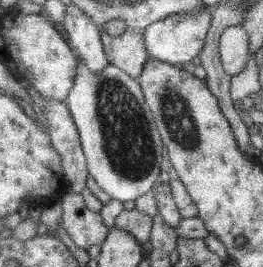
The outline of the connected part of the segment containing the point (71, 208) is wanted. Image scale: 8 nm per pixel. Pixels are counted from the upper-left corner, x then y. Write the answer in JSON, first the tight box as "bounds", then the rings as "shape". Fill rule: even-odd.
{"bounds":[59,191,109,249],"shape":[[[68,191],[59,198],[63,205],[62,223],[69,237],[80,249],[104,243],[109,227],[103,225],[100,212],[91,211],[81,193]]]}

